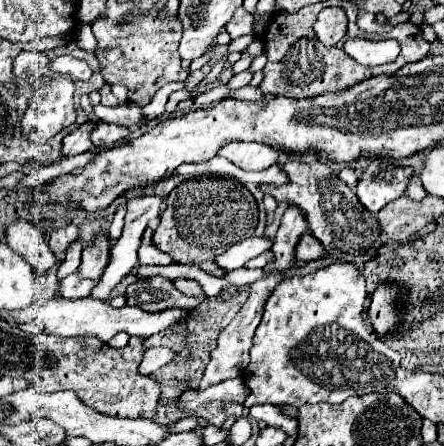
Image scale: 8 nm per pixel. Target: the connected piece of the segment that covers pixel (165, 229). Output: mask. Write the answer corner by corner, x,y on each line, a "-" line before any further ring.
204,175
182,181
166,197
166,209
160,215
160,225
154,231
152,241
160,251
168,253
176,263
196,265
220,277
224,275
224,271
216,267
214,263
216,255
222,253
232,241
252,235
256,227
258,211
256,205
252,203
256,203
254,195
236,179

